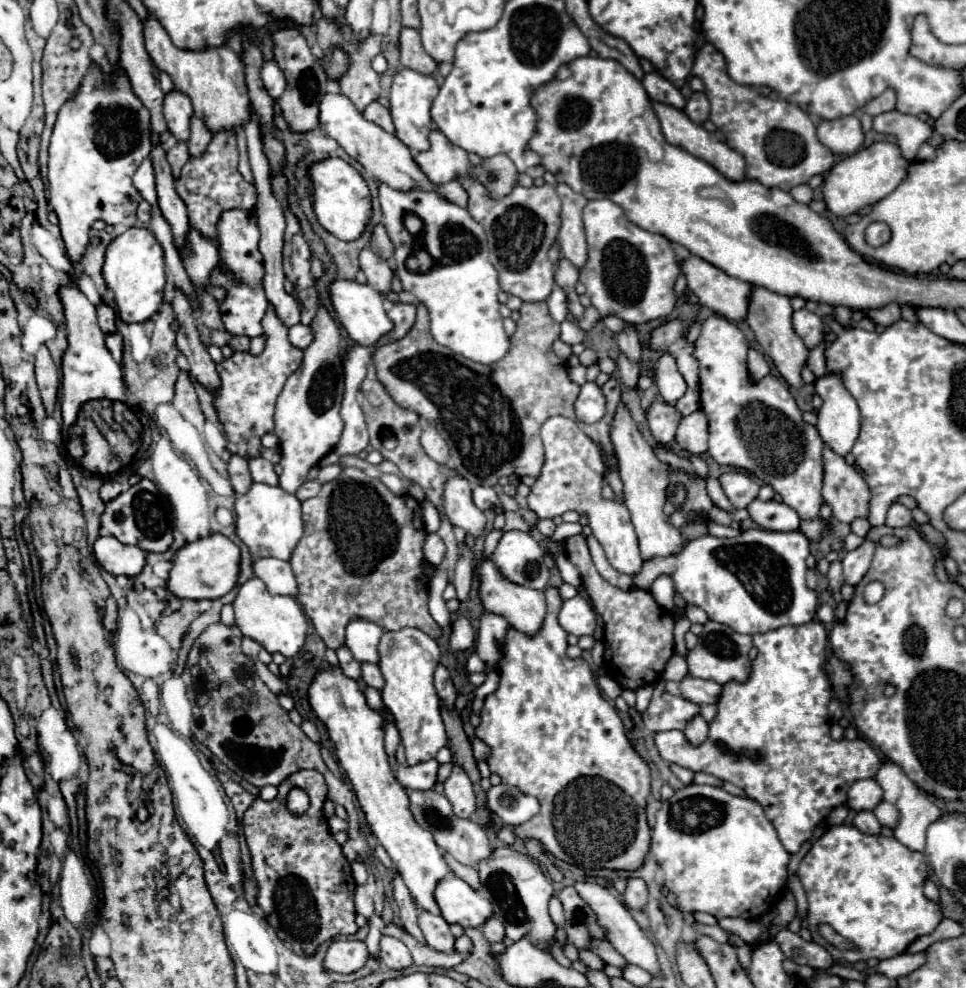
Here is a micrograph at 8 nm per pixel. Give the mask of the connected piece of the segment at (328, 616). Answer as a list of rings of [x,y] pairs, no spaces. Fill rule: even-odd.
[[[343,468],[341,476],[333,482],[327,482],[321,486],[321,492],[315,496],[315,498],[309,498],[305,500],[303,504],[303,520],[307,522],[305,526],[305,536],[301,538],[301,544],[297,544],[297,548],[293,550],[293,556],[291,556],[291,566],[293,566],[293,572],[295,572],[295,578],[297,578],[297,584],[299,584],[299,596],[297,600],[303,604],[303,610],[305,614],[311,618],[317,634],[323,638],[323,642],[337,650],[343,642],[345,642],[345,626],[351,618],[365,618],[365,620],[371,620],[375,624],[379,624],[381,628],[385,630],[399,630],[399,626],[415,626],[419,630],[423,630],[425,634],[429,634],[431,638],[439,638],[441,634],[441,628],[437,626],[437,622],[431,618],[429,614],[429,608],[427,608],[427,592],[423,592],[417,584],[417,578],[421,576],[421,562],[423,562],[423,542],[425,542],[425,528],[423,528],[423,520],[421,520],[421,504],[409,496],[395,496],[387,490],[387,486],[379,480],[379,478],[371,478],[367,476],[365,472],[357,470],[357,468]]]

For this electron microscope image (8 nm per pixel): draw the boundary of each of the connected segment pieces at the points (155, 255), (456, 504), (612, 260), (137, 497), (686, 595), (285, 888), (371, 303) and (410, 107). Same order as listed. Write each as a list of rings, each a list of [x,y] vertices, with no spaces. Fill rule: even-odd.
[[[131,226],[127,232],[117,236],[105,254],[103,276],[107,286],[115,294],[119,318],[127,324],[145,322],[149,320],[163,302],[163,288],[165,288],[165,260],[163,248],[155,240],[149,228]]]
[[[455,474],[445,482],[443,490],[443,512],[453,526],[461,526],[465,532],[479,536],[485,528],[485,514],[475,508],[471,500],[469,482]]]
[[[589,200],[583,222],[589,260],[585,268],[581,268],[579,280],[587,286],[587,296],[599,314],[615,314],[631,324],[669,316],[675,308],[677,298],[673,288],[679,276],[679,264],[671,252],[669,240],[629,222],[621,208],[611,200]]]
[[[143,478],[141,482],[137,482],[135,486],[131,486],[129,490],[121,492],[117,498],[105,504],[105,510],[101,514],[101,526],[119,542],[135,544],[147,552],[165,552],[173,542],[167,502],[157,490],[157,486],[147,478]]]
[[[753,528],[753,530],[745,530],[737,538],[713,538],[707,534],[687,542],[677,554],[655,556],[651,560],[645,560],[641,572],[633,576],[633,584],[649,590],[653,580],[659,574],[669,574],[675,582],[677,594],[685,600],[685,604],[699,606],[707,612],[711,620],[727,624],[735,632],[753,636],[753,634],[777,630],[783,626],[801,626],[815,618],[819,602],[817,602],[817,594],[805,584],[807,556],[809,556],[809,540],[799,530],[771,532],[763,528]]]
[[[299,770],[291,774],[287,780],[283,780],[279,786],[279,792],[273,800],[265,802],[261,798],[255,798],[255,802],[247,808],[243,816],[243,832],[247,838],[247,846],[251,852],[251,866],[257,880],[257,904],[263,908],[269,924],[275,928],[277,936],[281,940],[287,940],[297,954],[313,954],[315,948],[333,936],[349,936],[355,934],[359,928],[355,924],[355,906],[353,906],[353,890],[355,880],[351,876],[351,864],[341,852],[341,846],[333,840],[327,818],[323,814],[323,802],[327,798],[327,784],[323,776],[315,770]],[[295,782],[305,782],[305,790],[311,798],[311,806],[303,816],[293,816],[285,808],[285,796]]]
[[[333,280],[329,284],[329,298],[337,314],[337,320],[357,344],[371,346],[393,328],[393,322],[387,318],[383,308],[383,296],[369,284],[359,284],[355,280]]]
[[[411,68],[397,70],[395,76],[393,76],[393,86],[391,86],[391,94],[389,94],[389,102],[391,102],[389,110],[391,110],[393,124],[397,128],[395,136],[405,146],[409,146],[413,152],[421,152],[421,150],[429,148],[429,140],[427,140],[427,134],[431,130],[429,108],[431,108],[433,98],[437,96],[437,92],[439,92],[439,86],[437,86],[433,76],[419,74],[415,70],[411,70]]]

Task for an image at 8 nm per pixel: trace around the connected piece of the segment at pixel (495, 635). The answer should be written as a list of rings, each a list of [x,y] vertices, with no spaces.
[[[483,612],[479,618],[479,634],[477,634],[475,652],[483,662],[487,662],[495,668],[501,658],[501,654],[495,654],[495,650],[497,650],[497,644],[505,638],[507,626],[509,624],[505,622],[505,618],[497,616],[493,612]]]

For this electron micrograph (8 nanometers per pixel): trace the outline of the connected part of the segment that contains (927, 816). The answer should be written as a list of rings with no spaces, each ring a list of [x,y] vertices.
[[[883,758],[881,768],[879,768],[877,774],[875,774],[875,780],[877,780],[877,784],[883,788],[883,800],[891,802],[891,804],[899,810],[899,814],[901,814],[897,826],[893,828],[893,836],[895,836],[903,846],[907,846],[909,850],[921,852],[921,850],[925,848],[925,832],[927,832],[929,824],[941,820],[941,818],[943,818],[943,812],[935,806],[935,802],[929,800],[927,794],[923,794],[923,792],[917,788],[917,784],[915,784],[913,780],[909,780],[909,776],[903,772],[903,768],[901,768],[899,764],[891,762],[889,758]]]

